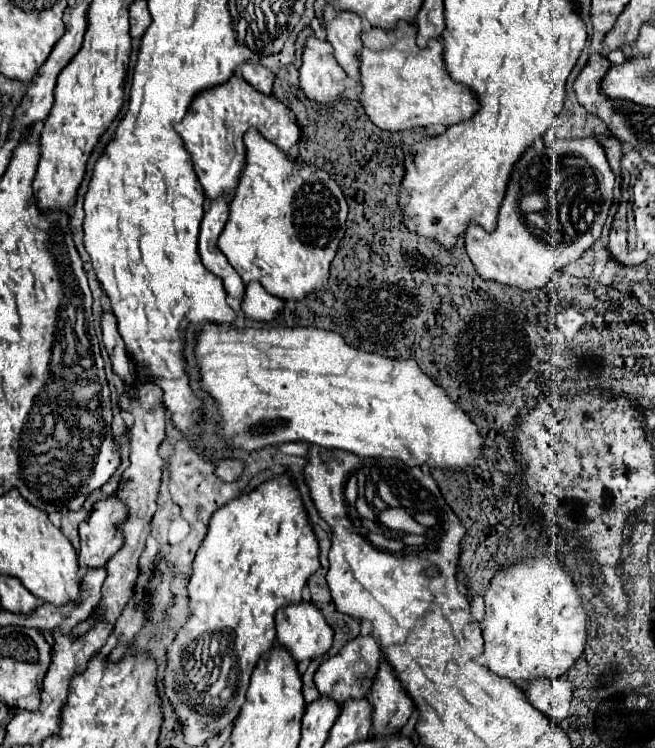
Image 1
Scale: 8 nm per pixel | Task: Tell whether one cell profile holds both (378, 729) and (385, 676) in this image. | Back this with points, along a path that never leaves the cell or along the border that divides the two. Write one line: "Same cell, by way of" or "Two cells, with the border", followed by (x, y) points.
Same cell, by way of (384, 703)

